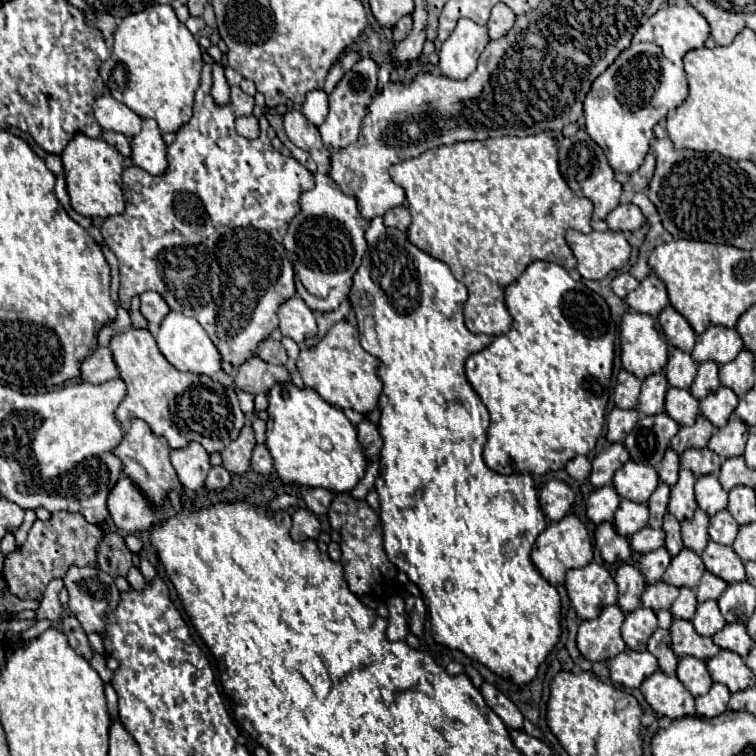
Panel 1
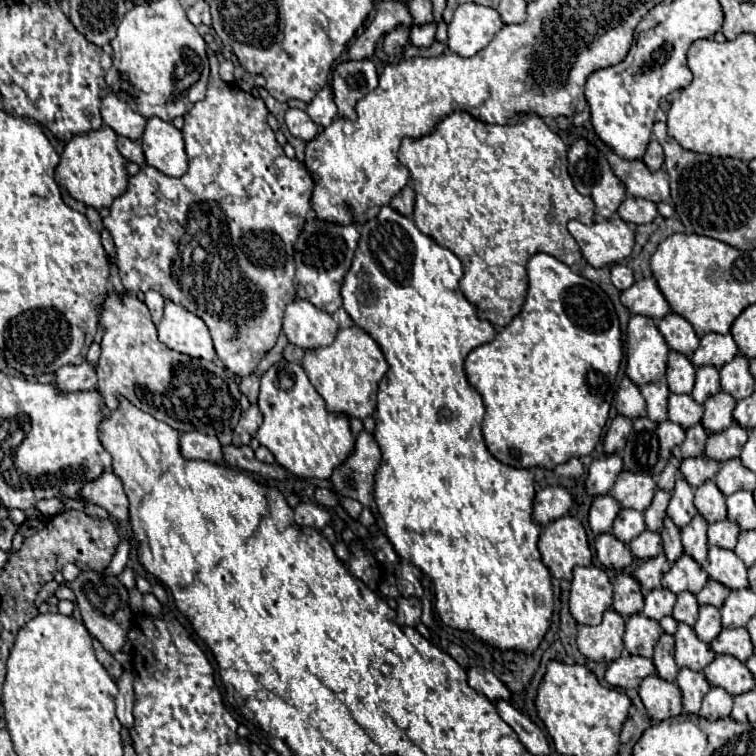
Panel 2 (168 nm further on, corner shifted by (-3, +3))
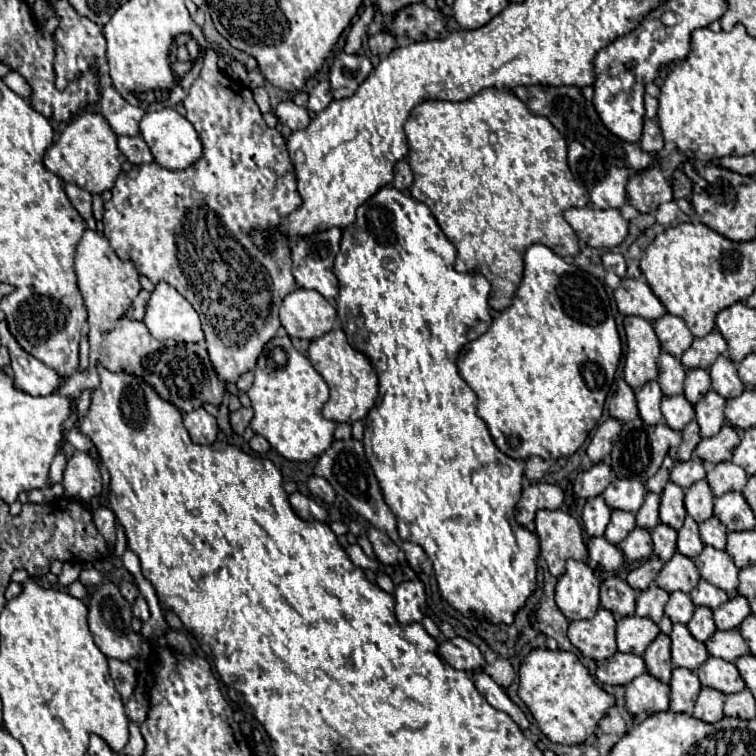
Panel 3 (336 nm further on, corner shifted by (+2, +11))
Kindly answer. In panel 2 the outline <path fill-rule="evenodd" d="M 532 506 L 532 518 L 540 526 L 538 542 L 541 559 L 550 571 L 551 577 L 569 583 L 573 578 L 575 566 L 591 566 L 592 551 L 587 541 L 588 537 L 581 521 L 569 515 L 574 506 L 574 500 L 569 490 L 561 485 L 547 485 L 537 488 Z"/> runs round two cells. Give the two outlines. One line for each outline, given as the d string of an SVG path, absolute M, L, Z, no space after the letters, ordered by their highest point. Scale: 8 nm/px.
M561 485L537 488L532 506L532 518L540 528L568 515L574 506L569 490Z
M569 514L540 529L538 548L551 577L569 583L575 566L592 565L587 538L581 521Z

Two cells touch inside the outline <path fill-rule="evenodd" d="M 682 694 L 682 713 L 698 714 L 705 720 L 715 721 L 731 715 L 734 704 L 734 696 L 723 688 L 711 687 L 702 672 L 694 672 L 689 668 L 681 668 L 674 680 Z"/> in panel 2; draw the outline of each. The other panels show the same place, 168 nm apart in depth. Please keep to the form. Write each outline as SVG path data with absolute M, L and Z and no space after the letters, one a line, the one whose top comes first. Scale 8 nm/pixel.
M681 668L674 680L682 694L682 713L698 714L703 697L712 688L702 672Z
M712 687L703 697L698 716L710 721L720 720L720 718L731 715L733 704L734 696L731 696L723 688Z

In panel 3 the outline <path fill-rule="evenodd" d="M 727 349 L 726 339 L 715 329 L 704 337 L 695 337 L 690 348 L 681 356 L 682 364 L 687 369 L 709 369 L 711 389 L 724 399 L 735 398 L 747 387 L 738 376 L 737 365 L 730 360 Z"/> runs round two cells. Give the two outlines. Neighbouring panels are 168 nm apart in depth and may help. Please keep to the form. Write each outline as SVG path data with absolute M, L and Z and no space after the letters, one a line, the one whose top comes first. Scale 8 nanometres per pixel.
M715 329L704 337L695 337L690 348L682 354L681 361L687 369L709 369L718 356L727 353L727 349L726 339Z
M725 354L718 356L712 367L709 368L711 389L718 392L724 399L735 398L744 392L745 386L738 376L737 365Z

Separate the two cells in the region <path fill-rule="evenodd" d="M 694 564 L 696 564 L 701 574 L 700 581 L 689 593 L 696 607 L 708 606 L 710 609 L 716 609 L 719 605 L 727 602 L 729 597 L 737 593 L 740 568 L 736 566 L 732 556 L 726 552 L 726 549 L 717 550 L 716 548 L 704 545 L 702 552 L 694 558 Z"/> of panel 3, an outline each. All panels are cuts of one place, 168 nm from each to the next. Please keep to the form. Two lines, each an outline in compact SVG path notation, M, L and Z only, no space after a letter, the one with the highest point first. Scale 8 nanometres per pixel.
M704 545L702 552L694 558L694 564L698 567L702 578L727 592L729 597L737 593L740 568L736 566L726 549L717 550Z
M700 577L700 581L689 593L695 606L708 606L710 609L716 609L719 605L729 600L729 595L724 590L710 584L708 580Z

